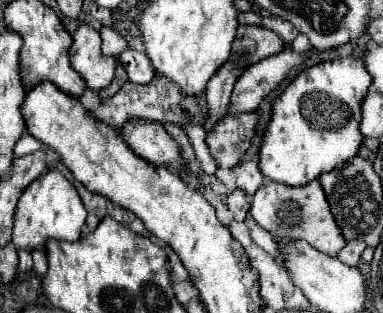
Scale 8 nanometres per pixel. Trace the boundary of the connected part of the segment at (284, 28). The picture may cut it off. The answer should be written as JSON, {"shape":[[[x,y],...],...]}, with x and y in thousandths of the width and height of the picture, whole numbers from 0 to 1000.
{"shape":[[[702,51],[702,58],[687,58],[687,70],[681,70],[687,83],[697,83],[702,96],[713,96],[718,109],[728,109],[734,121],[739,121],[739,134],[744,141],[760,141],[765,128],[770,128],[770,115],[775,115],[775,96],[749,70],[749,64],[739,64],[739,58],[728,58],[728,51]]]}

